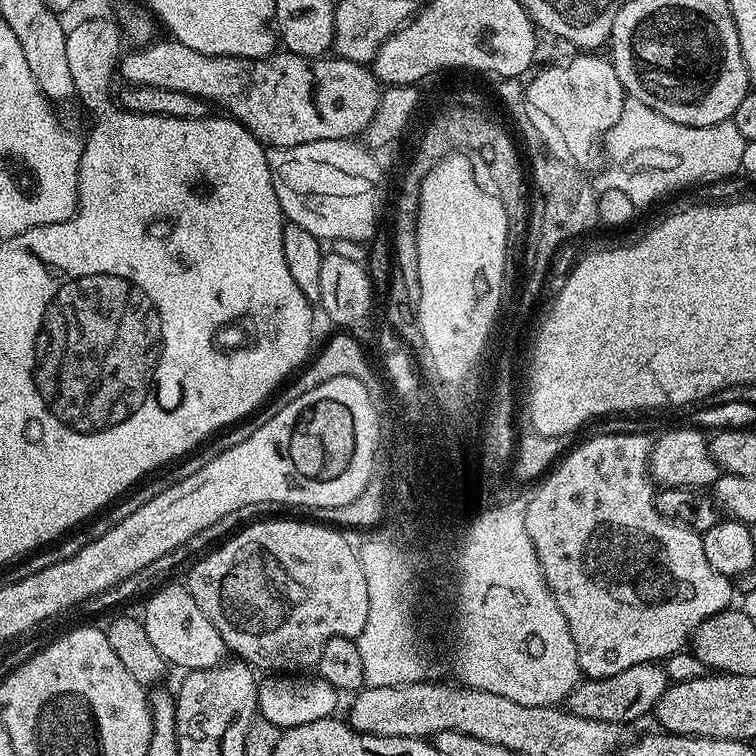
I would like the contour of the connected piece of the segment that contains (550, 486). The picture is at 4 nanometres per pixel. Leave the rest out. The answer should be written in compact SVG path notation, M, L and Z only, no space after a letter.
M643 431L597 435L593 440L578 445L572 453L568 452L535 485L536 493L532 497L530 495L527 497L526 507L523 509L526 534L530 536L530 542L538 554L544 581L547 582L553 598L558 602L558 610L562 610L562 614L566 618L566 626L570 626L570 638L574 638L574 646L578 650L580 671L590 680L601 680L610 678L614 674L622 674L622 670L630 670L630 666L663 662L669 656L681 651L691 641L693 632L700 627L702 622L706 622L706 618L725 611L731 605L728 603L732 600L733 584L729 577L723 576L722 573L716 573L706 562L701 533L695 532L686 524L668 520L657 510L656 496L658 492L654 487L652 477L648 475L648 459L652 453L653 437L646 436L647 434Z

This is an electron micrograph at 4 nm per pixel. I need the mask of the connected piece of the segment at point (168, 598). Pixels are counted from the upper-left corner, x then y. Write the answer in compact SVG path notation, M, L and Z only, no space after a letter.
M165 583L155 589L145 599L144 614L142 621L145 626L147 637L152 645L158 650L158 654L169 665L177 664L188 672L213 668L215 664L223 664L226 660L226 649L222 642L222 634L214 630L214 622L202 614L198 602L194 602L192 595L188 593L183 583Z

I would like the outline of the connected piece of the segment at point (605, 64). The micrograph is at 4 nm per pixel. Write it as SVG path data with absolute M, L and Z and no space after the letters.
M576 54L565 64L544 68L526 84L526 100L542 110L558 126L571 154L582 158L594 141L603 141L622 114L626 93L611 59L604 54Z

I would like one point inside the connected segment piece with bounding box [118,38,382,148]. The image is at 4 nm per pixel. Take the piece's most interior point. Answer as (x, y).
(285, 100)

